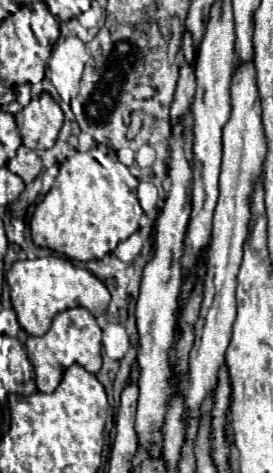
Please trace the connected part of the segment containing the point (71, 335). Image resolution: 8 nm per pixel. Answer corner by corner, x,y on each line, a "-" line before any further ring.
74,307
58,313
42,337
28,337
26,341
26,351
28,359
34,365
34,375
36,375
36,387
42,393
52,393
64,371
78,363
82,365
88,373
98,373
102,367
102,331
96,323
96,317
84,309
84,307

